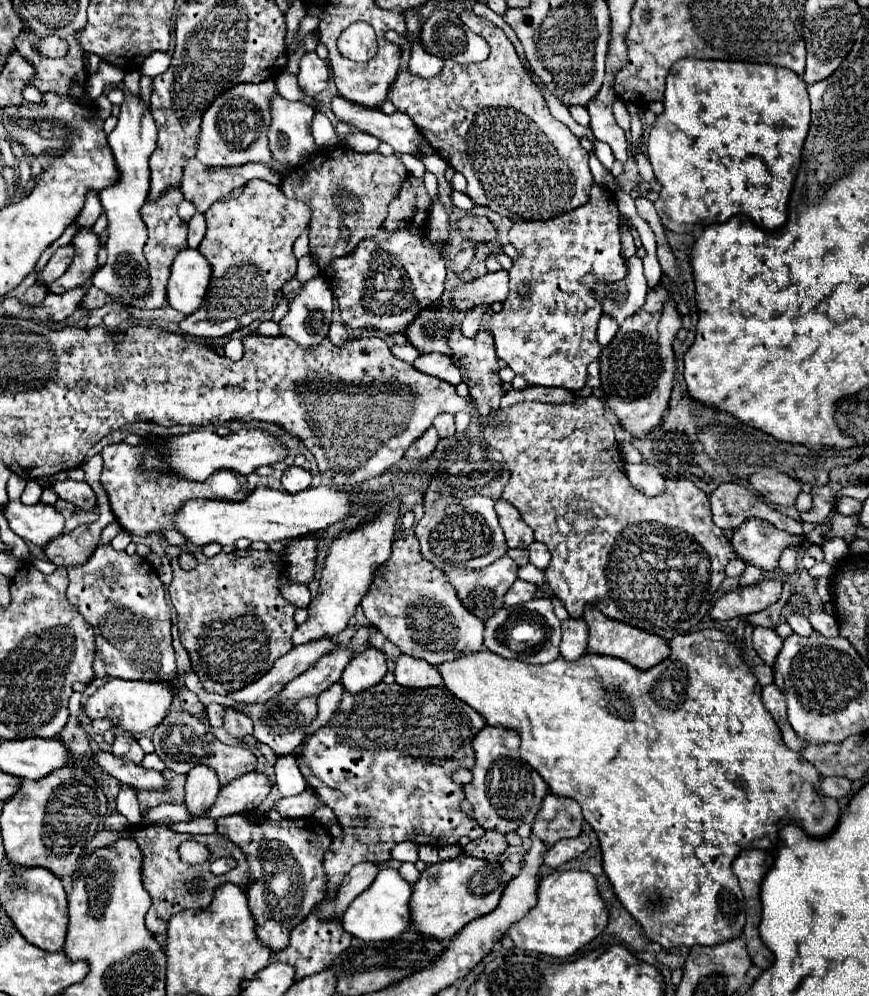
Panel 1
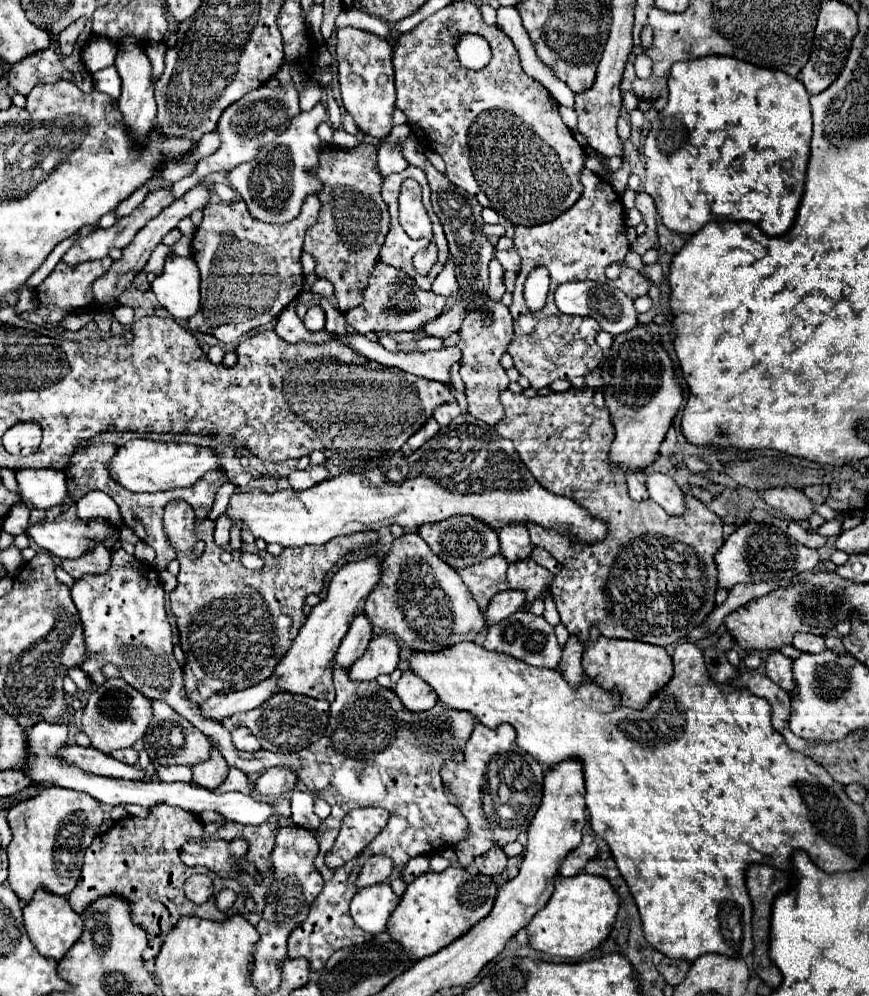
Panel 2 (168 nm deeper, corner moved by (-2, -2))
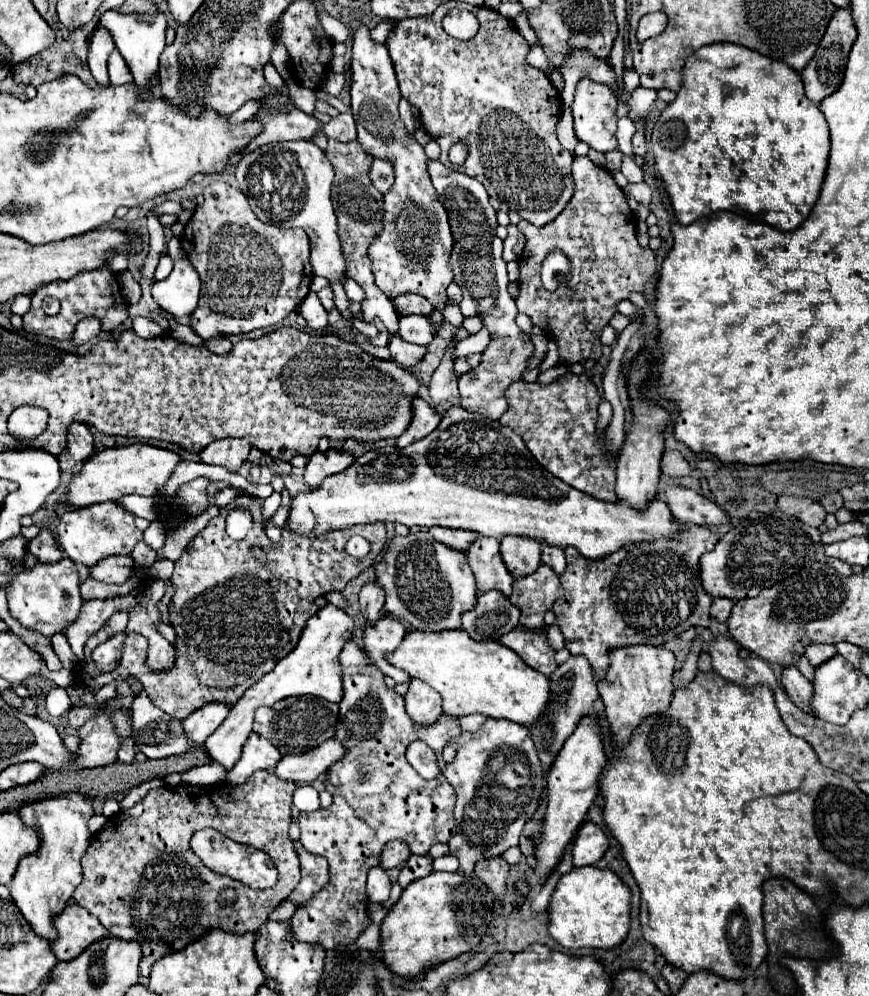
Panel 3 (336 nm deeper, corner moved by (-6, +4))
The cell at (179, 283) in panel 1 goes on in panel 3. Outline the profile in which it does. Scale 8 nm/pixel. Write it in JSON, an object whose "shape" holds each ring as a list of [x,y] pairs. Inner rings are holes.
{"shape":[[[178,238],[168,240],[168,254],[174,258],[174,270],[166,280],[154,282],[152,298],[160,310],[172,316],[190,316],[198,304],[200,278],[182,252]]]}

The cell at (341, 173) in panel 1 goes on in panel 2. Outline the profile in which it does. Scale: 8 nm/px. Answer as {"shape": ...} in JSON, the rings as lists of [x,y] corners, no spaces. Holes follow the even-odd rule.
{"shape":[[[364,142],[352,150],[342,150],[334,144],[325,146],[314,176],[322,182],[322,192],[318,194],[322,208],[318,222],[306,232],[304,250],[314,256],[316,274],[334,284],[338,308],[346,312],[362,302],[360,292],[376,264],[390,224],[388,206],[380,194],[382,174],[378,170],[376,148]]]}

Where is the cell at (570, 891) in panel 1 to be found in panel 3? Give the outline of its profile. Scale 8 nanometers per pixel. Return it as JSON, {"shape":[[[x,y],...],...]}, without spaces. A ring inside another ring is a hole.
{"shape":[[[572,868],[572,872],[560,876],[552,894],[548,930],[564,948],[616,948],[630,930],[630,888],[612,870]]]}

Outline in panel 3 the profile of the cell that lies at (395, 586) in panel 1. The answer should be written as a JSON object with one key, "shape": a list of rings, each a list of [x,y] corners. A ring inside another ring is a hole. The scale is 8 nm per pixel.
{"shape":[[[426,530],[394,536],[376,564],[376,578],[386,592],[386,614],[408,620],[416,630],[456,630],[460,628],[462,612],[476,604],[476,580],[466,554],[436,542]]]}

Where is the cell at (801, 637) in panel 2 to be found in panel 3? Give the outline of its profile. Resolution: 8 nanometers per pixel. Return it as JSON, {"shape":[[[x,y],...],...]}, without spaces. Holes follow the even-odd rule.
{"shape":[[[810,644],[806,648],[806,658],[812,666],[820,666],[822,662],[830,660],[834,654],[836,654],[836,650],[830,644]]]}

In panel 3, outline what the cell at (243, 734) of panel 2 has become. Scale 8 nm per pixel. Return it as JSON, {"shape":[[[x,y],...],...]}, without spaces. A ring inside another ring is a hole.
{"shape":[[[250,734],[246,744],[242,746],[242,756],[236,762],[236,766],[228,772],[226,782],[230,784],[242,784],[252,772],[256,770],[270,770],[278,764],[278,758],[282,754],[260,734]]]}

